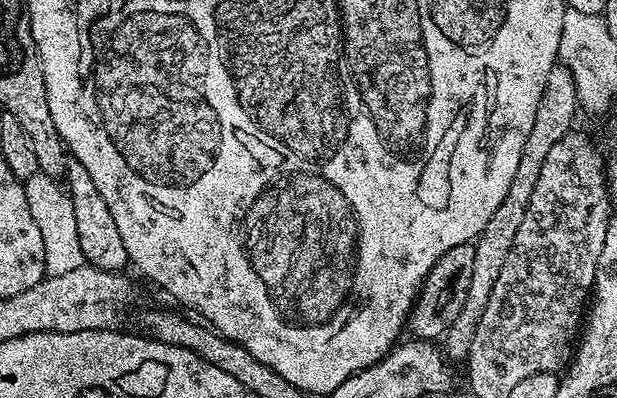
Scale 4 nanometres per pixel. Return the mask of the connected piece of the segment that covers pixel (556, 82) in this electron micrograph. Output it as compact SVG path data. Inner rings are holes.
M555 65L551 73L547 73L547 85L543 85L543 94L539 96L539 109L535 109L535 122L531 124L531 133L527 133L523 153L519 153L519 165L515 168L511 185L507 185L507 194L503 197L499 209L495 209L491 221L487 221L487 225L473 243L475 262L471 268L471 286L467 288L467 301L463 301L459 317L451 321L451 325L439 340L441 353L446 359L468 360L479 317L483 317L483 309L491 297L491 289L495 289L495 281L499 281L499 273L503 270L503 261L507 261L507 253L511 253L515 233L519 233L519 225L523 225L523 213L527 213L527 205L531 205L531 193L535 193L535 181L539 181L543 160L546 159L547 153L551 153L551 145L555 145L574 130L573 118L576 115L579 115L579 104L575 79L571 77L568 69Z

